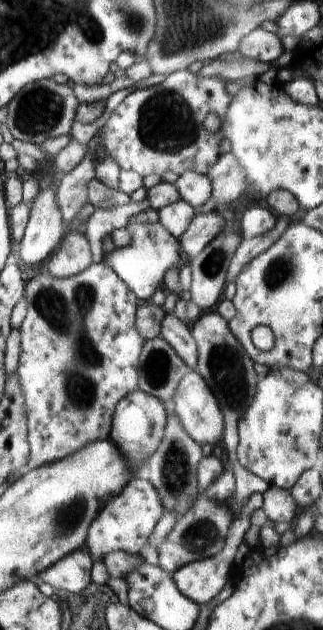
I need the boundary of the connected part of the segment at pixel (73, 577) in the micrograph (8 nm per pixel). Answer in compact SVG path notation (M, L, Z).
M79 549L71 553L65 561L57 563L49 571L41 573L37 583L47 583L51 585L57 593L59 591L69 591L69 593L83 593L91 583L93 583L93 569L95 569L95 559L89 549Z

